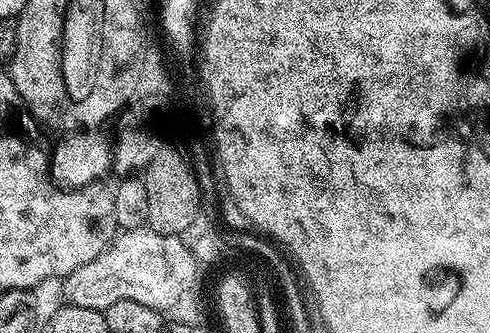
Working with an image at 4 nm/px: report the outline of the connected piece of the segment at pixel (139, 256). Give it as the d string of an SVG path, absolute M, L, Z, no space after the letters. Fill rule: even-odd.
M146 227L128 229L120 232L111 246L93 259L93 263L85 263L85 267L77 267L77 271L67 274L66 300L77 307L104 310L121 299L133 299L136 303L165 311L191 286L195 278L194 259L190 244L182 236L165 235Z

